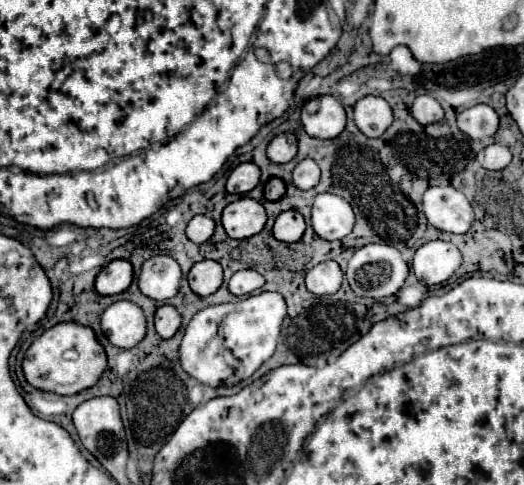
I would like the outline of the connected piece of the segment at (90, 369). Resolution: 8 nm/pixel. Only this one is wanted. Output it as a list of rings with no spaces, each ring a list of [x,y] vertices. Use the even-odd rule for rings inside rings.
[[[57,323],[31,343],[31,347],[25,351],[21,367],[27,383],[33,385],[35,389],[57,393],[57,395],[75,395],[97,383],[97,379],[107,367],[107,357],[101,343],[95,339],[95,333],[89,327],[79,323]],[[67,349],[77,351],[75,361],[63,359],[63,353]]]

